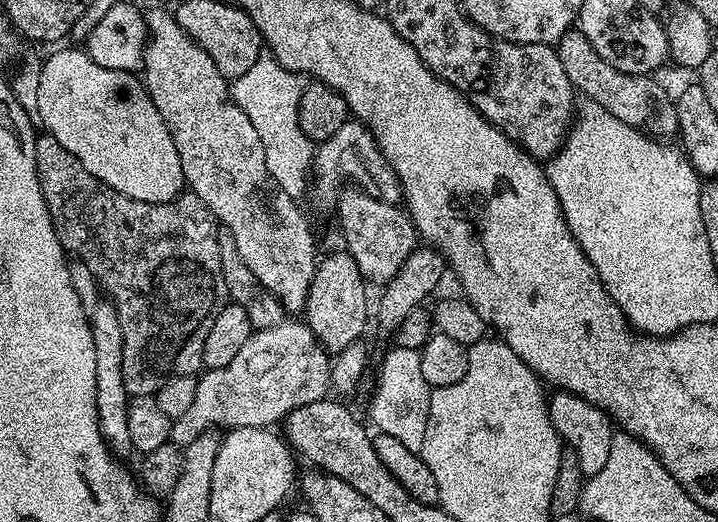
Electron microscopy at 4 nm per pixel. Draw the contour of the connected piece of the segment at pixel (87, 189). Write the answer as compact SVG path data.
M40 134L36 137L34 146L34 162L38 170L38 186L42 186L42 198L46 198L46 210L50 214L50 222L54 226L56 236L69 257L80 260L90 268L93 278L96 279L99 291L103 293L117 310L122 328L122 382L129 397L155 396L157 390L164 385L164 381L172 376L196 376L201 371L204 359L202 346L206 346L206 334L210 334L210 326L214 326L214 318L228 300L226 282L222 278L222 258L218 254L218 221L212 212L191 190L185 190L170 202L138 202L138 198L126 198L126 194L118 194L110 186L106 186L74 154L66 151L53 136Z

